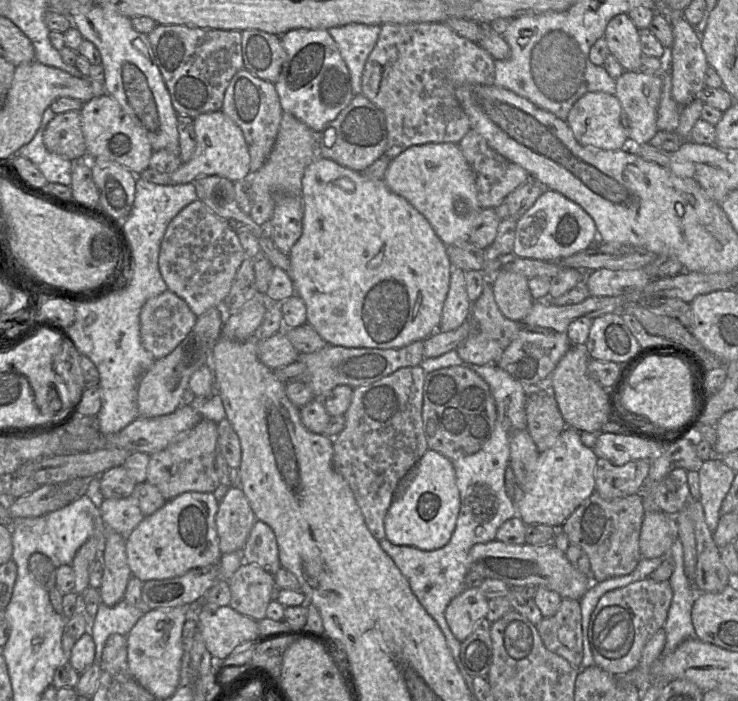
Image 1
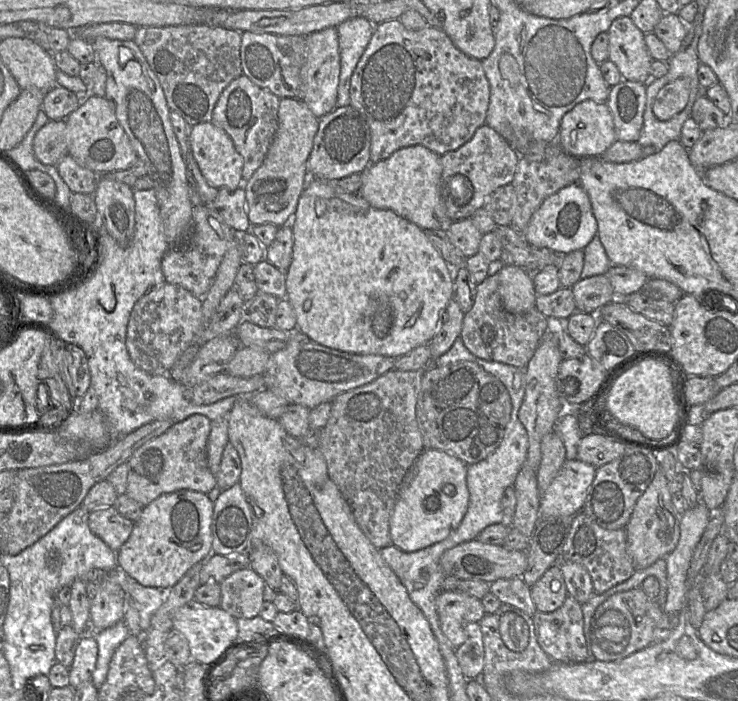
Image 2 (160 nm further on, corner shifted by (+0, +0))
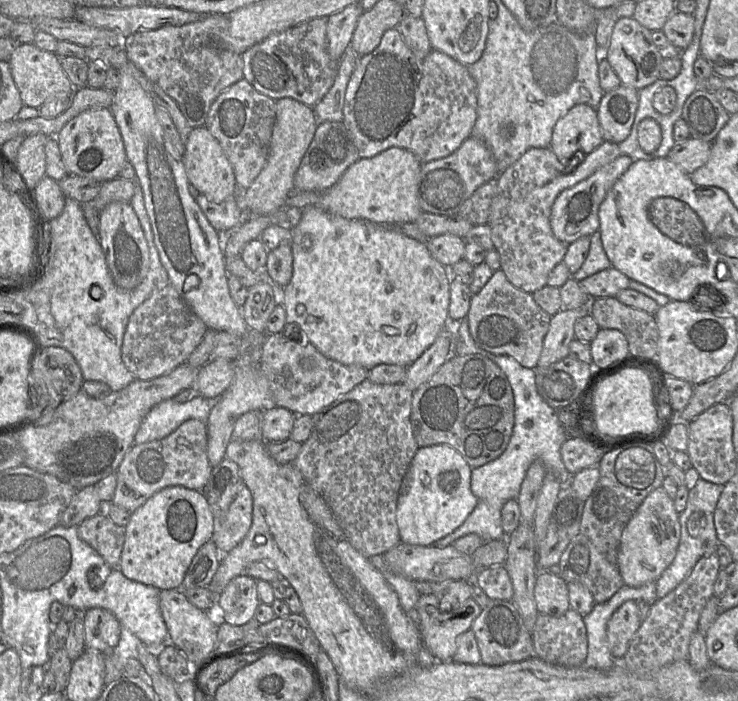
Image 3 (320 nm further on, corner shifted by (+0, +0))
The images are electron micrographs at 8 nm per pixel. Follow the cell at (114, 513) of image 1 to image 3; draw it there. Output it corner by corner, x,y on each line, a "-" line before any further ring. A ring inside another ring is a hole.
100,512
78,525
77,533
82,541
103,557
110,569
118,569
125,527
116,525
104,512

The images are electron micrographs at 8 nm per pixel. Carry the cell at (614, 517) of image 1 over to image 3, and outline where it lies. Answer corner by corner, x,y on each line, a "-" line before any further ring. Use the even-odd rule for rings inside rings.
581,533
562,553
558,566
559,576
566,583
584,585
595,603
606,602
624,585
618,566
610,563

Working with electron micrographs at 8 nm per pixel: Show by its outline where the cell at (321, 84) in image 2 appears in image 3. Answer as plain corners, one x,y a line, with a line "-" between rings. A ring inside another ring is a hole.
354,3
327,17
327,49
333,61
343,57
363,12
361,4

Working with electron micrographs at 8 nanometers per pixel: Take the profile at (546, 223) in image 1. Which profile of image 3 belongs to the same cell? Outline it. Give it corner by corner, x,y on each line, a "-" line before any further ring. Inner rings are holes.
620,155
613,162
601,167
587,179
565,189
555,199
550,216
550,225
557,239
567,244
591,236
599,230
599,208
615,182
629,169
634,160
627,155

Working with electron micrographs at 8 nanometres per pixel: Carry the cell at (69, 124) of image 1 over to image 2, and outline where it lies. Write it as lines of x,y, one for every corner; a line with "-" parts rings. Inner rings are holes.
49,120
35,135
33,151
37,160
45,165
56,166
68,155
66,123
63,120

